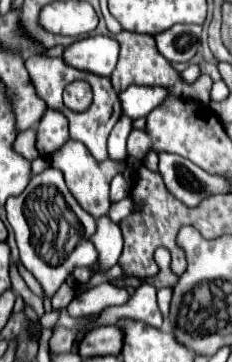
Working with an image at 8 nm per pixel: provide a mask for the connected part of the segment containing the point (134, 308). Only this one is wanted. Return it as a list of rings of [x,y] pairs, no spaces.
[[[141,283],[137,291],[131,295],[131,301],[121,307],[109,307],[107,319],[111,323],[117,323],[121,319],[141,321],[151,327],[161,327],[163,317],[157,305],[157,289],[151,283]]]

